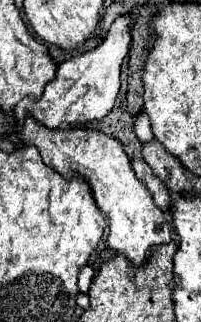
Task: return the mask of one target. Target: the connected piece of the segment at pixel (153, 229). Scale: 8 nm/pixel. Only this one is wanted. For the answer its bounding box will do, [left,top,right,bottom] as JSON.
[20,117,172,265]

